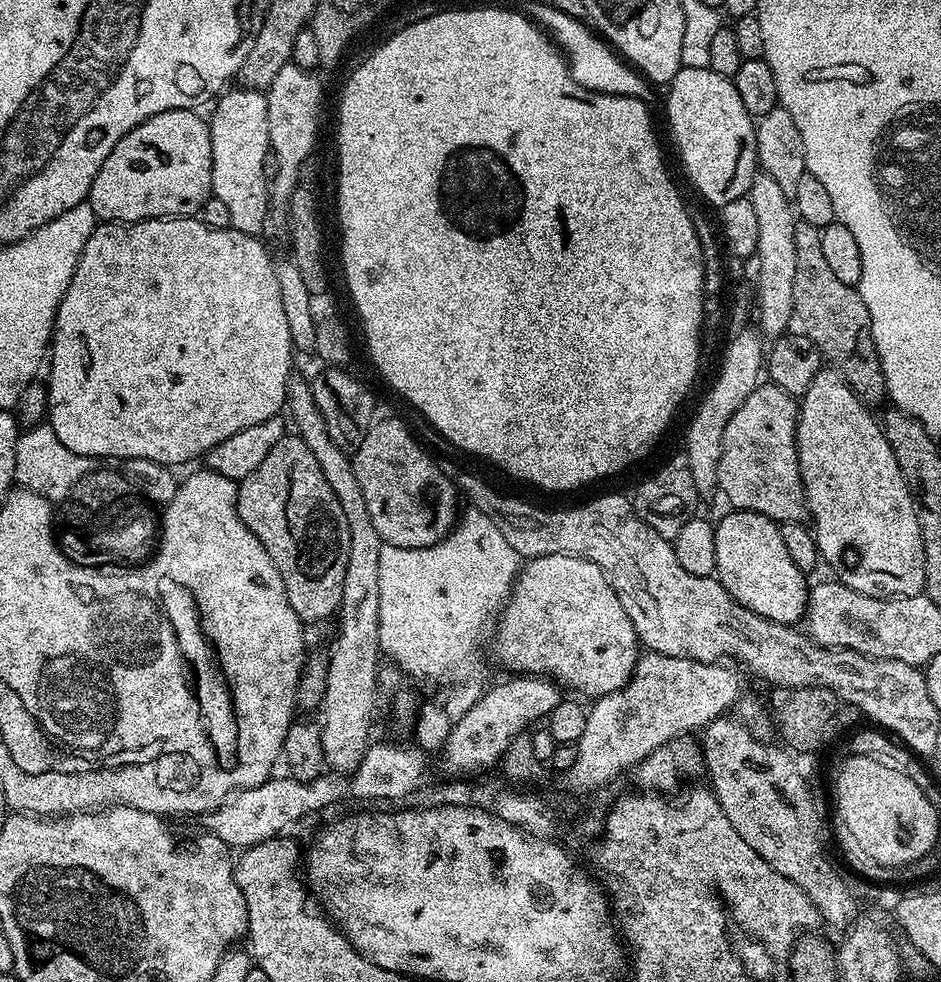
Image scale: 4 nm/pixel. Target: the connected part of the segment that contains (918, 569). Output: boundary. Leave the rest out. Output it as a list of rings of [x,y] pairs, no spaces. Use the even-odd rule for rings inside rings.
[[[821,370],[810,382],[810,390],[798,400],[798,415],[796,418],[796,449],[800,463],[800,477],[804,483],[804,501],[808,503],[810,527],[816,537],[816,545],[820,551],[821,561],[833,568],[835,579],[841,584],[850,586],[850,590],[858,590],[858,594],[891,598],[894,596],[919,596],[925,591],[924,582],[924,547],[922,534],[918,526],[918,514],[912,501],[910,490],[902,478],[902,470],[898,470],[898,458],[894,458],[894,450],[890,450],[890,442],[886,442],[881,421],[871,416],[869,405],[863,404],[850,390],[850,386],[835,370]]]

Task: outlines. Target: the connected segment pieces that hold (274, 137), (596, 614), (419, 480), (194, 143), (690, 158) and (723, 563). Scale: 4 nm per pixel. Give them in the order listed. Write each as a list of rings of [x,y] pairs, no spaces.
[[[289,62],[278,70],[274,82],[266,89],[268,97],[268,143],[278,158],[278,174],[270,180],[270,204],[273,209],[287,209],[288,200],[298,187],[299,167],[313,155],[316,135],[320,132],[320,99],[324,92],[315,71]]]
[[[546,554],[545,556],[533,556],[521,567],[520,572],[516,575],[516,583],[512,585],[512,594],[508,597],[508,603],[501,612],[498,623],[494,628],[494,640],[496,636],[496,645],[491,645],[490,652],[496,655],[496,660],[500,664],[505,664],[512,674],[527,674],[529,676],[543,676],[549,680],[555,680],[557,685],[565,689],[573,688],[581,697],[595,698],[605,696],[621,686],[632,677],[632,672],[636,669],[638,659],[638,641],[636,631],[630,622],[630,614],[626,614],[626,606],[618,598],[618,594],[612,588],[612,583],[608,581],[608,576],[594,562],[586,558],[578,558],[570,554]]]
[[[377,419],[352,456],[358,487],[366,498],[366,511],[381,541],[390,546],[425,548],[445,540],[456,527],[458,488],[420,449],[412,432],[400,420]]]
[[[191,108],[166,110],[142,122],[112,147],[110,158],[102,162],[102,170],[94,178],[88,191],[87,203],[91,204],[97,221],[134,224],[138,220],[161,218],[192,218],[212,195],[212,147],[210,146],[209,121]]]
[[[681,67],[680,73],[672,79],[671,84],[667,85],[666,92],[668,92],[668,124],[672,127],[672,136],[676,139],[676,148],[680,151],[680,160],[684,163],[684,172],[688,175],[689,182],[713,206],[747,197],[748,188],[758,171],[756,125],[746,106],[742,106],[742,98],[738,98],[735,83],[710,67],[702,69]]]
[[[733,510],[715,521],[714,527],[715,579],[746,610],[779,624],[795,625],[795,620],[805,615],[810,584],[786,551],[780,524],[760,512]]]

